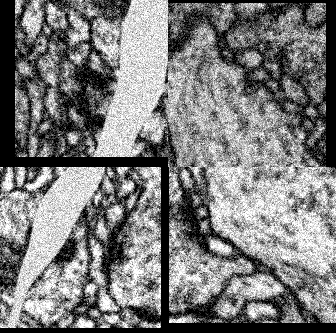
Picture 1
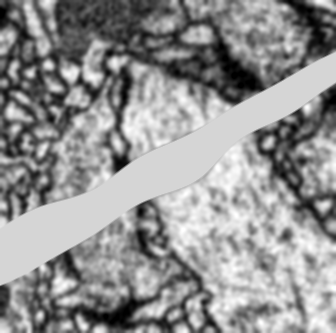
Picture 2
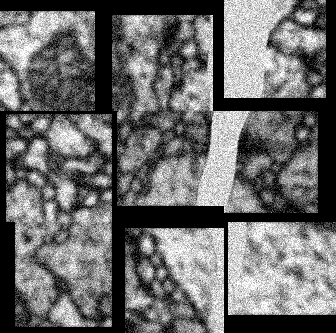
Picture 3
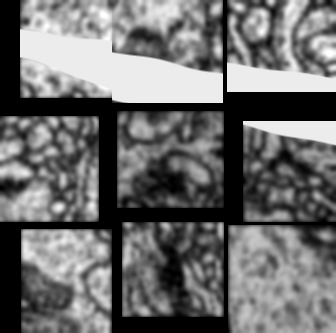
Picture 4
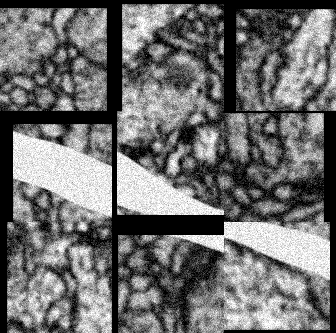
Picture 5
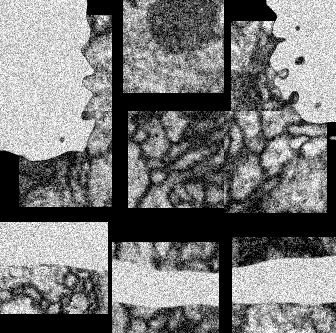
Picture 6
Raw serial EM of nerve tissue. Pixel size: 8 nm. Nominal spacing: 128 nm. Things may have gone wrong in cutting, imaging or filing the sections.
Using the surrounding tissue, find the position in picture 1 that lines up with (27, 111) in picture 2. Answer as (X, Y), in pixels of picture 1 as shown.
(75, 95)

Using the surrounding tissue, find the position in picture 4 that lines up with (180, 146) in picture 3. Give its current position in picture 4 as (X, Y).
(250, 169)

